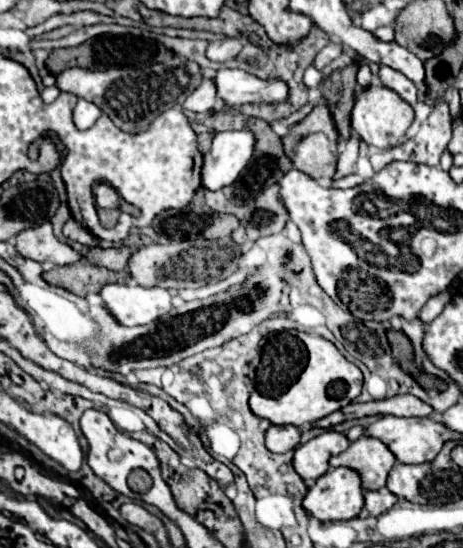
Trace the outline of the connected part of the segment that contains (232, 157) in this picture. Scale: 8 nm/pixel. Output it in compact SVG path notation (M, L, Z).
M249 130L217 132L209 154L203 156L201 184L219 190L237 180L255 150L255 136Z

